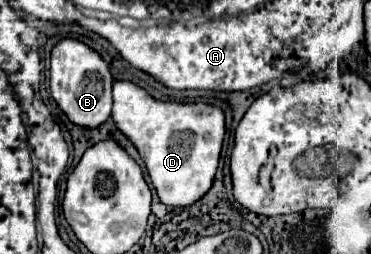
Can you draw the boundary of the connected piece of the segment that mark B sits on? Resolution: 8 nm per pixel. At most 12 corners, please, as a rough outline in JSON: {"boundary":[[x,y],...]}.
{"boundary":[[79,40],[51,52],[49,90],[79,128],[111,114],[111,72]]}

